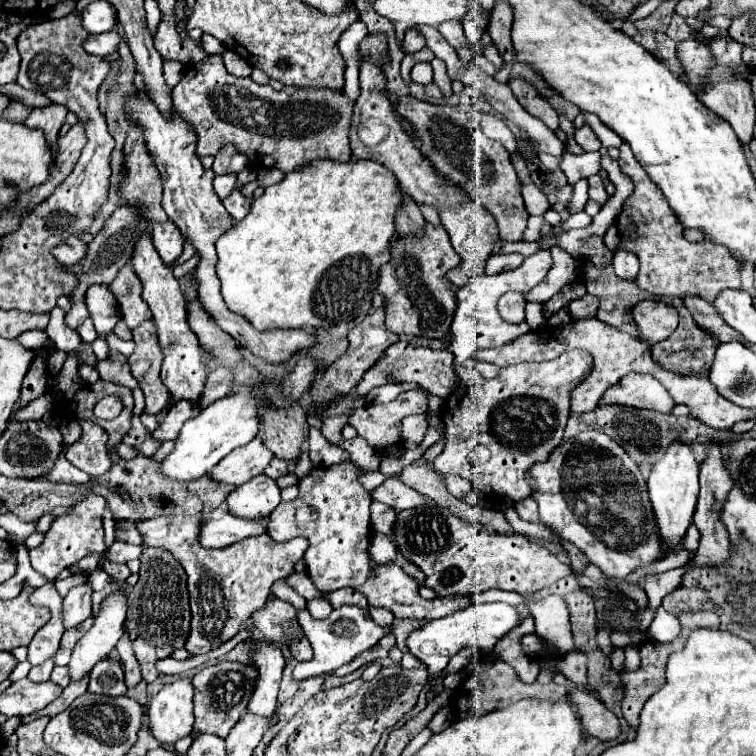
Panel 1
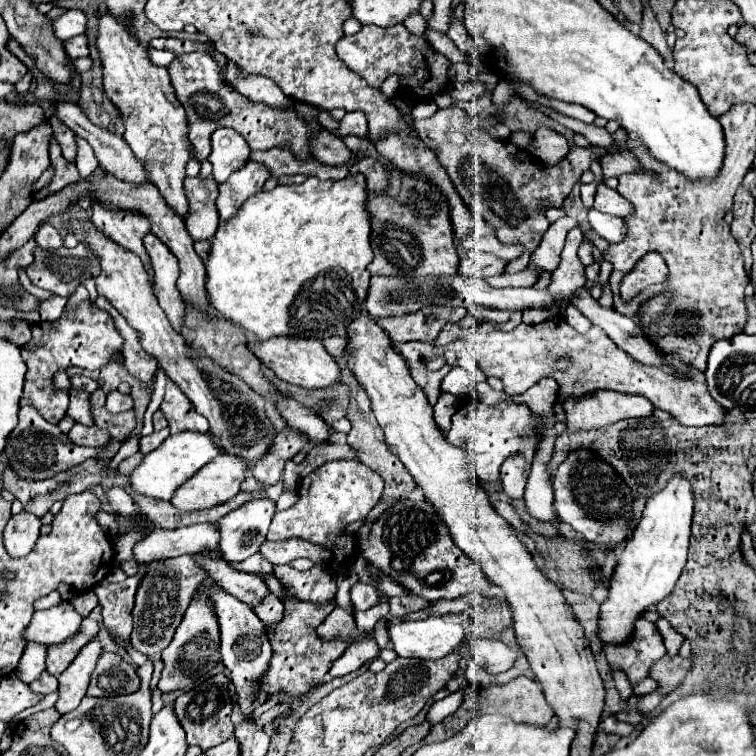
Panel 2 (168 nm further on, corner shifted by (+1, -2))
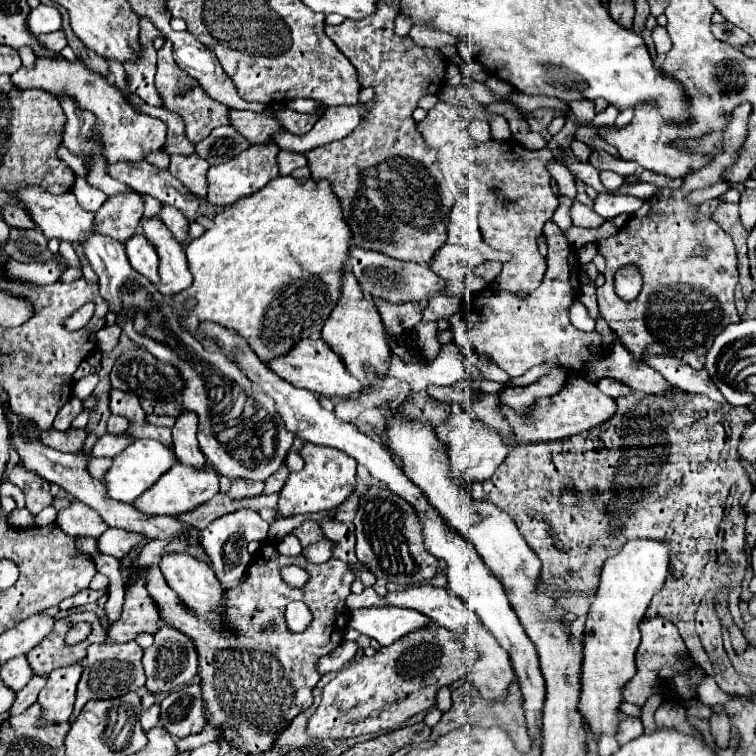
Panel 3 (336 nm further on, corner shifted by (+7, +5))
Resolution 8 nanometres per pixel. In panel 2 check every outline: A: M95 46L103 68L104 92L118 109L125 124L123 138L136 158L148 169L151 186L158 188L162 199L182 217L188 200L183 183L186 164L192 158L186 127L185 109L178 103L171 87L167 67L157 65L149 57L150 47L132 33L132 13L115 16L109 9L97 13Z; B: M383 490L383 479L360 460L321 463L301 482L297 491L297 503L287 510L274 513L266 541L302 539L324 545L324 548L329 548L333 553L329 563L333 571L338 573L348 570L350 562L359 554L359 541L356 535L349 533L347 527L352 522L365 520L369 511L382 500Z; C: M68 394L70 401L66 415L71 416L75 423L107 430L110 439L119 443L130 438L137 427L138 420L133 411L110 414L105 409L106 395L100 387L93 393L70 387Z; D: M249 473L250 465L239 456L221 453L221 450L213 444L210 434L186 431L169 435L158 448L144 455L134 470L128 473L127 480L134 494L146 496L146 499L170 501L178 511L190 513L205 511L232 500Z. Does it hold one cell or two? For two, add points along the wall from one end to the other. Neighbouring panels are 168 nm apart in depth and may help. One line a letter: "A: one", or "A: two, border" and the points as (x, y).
A: one
B: one
C: two, border (92, 393), (89, 399), (89, 411), (94, 424)
D: two, border (222, 453), (218, 453), (197, 469), (172, 494), (169, 498), (170, 500)

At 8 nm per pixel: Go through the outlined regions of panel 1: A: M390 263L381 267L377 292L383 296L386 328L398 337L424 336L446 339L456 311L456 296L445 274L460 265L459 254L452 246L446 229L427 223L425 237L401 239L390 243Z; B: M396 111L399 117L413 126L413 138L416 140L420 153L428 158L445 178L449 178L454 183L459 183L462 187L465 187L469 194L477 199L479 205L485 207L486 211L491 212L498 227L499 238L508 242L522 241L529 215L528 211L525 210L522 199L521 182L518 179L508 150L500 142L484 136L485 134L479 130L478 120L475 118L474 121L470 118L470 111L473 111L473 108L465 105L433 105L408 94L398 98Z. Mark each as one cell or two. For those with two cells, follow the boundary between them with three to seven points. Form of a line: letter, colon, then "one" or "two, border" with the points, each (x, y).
A: one
B: one

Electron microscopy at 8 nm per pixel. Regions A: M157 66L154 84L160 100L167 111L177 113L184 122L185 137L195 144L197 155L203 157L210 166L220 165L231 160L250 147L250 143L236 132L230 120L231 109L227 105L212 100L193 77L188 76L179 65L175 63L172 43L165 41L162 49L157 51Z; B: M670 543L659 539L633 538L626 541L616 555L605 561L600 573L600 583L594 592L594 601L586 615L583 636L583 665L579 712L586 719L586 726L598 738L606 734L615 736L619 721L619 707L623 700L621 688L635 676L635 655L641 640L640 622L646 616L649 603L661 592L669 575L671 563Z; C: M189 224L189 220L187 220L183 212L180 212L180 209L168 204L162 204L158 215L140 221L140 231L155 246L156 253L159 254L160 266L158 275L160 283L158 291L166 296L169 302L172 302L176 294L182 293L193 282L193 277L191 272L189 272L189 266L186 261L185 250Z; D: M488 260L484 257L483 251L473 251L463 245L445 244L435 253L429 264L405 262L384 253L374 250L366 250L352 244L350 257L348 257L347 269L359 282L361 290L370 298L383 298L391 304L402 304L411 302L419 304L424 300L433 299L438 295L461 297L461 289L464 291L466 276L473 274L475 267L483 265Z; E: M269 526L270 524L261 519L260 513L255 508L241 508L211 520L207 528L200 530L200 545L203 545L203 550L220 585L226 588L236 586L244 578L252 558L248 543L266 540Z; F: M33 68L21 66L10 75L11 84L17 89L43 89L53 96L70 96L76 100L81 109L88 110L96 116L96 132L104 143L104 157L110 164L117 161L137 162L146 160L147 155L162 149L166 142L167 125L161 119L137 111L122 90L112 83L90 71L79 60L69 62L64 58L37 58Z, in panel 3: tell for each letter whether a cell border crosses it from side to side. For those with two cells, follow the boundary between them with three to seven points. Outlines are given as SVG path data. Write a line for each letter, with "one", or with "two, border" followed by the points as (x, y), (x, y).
A: two, border (230, 124), (217, 126), (195, 144)
B: one
C: two, border (158, 215), (166, 229), (184, 249)
D: two, border (428, 264), (437, 275), (447, 282), (445, 294)
E: one
F: one

